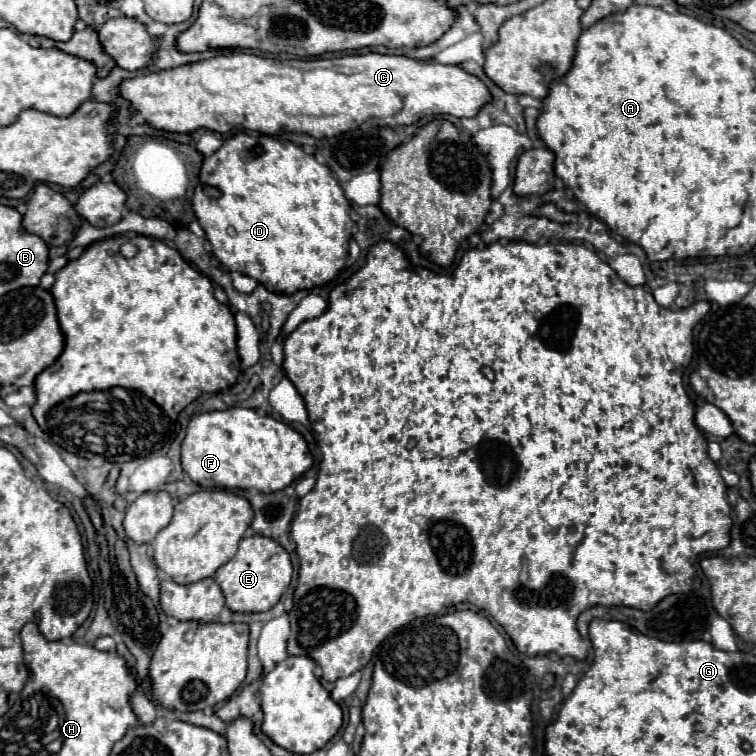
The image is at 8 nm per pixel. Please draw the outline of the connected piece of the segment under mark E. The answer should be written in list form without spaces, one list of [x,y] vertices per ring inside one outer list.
[[[252,535],[240,541],[236,555],[216,571],[214,579],[218,581],[224,593],[226,605],[232,611],[238,611],[238,613],[268,611],[278,603],[278,599],[284,595],[284,591],[290,585],[292,561],[286,549],[278,541],[264,535]]]

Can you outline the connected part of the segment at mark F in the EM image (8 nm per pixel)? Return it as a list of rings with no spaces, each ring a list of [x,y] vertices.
[[[230,407],[194,415],[182,441],[182,467],[202,487],[258,489],[272,493],[288,487],[312,467],[306,439],[284,421],[260,415],[256,409]]]

